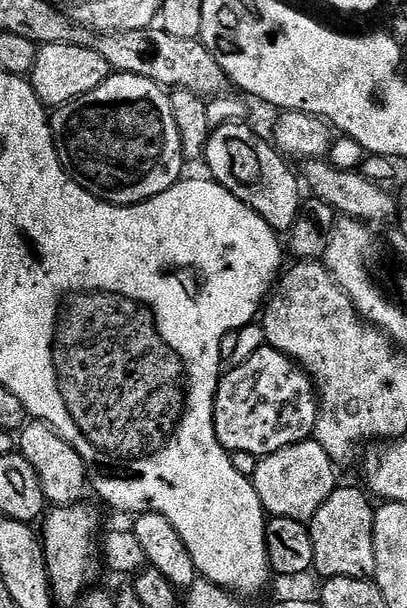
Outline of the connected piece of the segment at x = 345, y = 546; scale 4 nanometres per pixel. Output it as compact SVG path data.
M337 486L336 490L330 493L330 497L326 497L322 509L318 509L318 513L314 513L310 521L314 541L312 566L315 574L321 575L321 580L327 581L334 577L372 579L375 576L374 521L376 513L373 500L363 490L361 491L356 487Z

